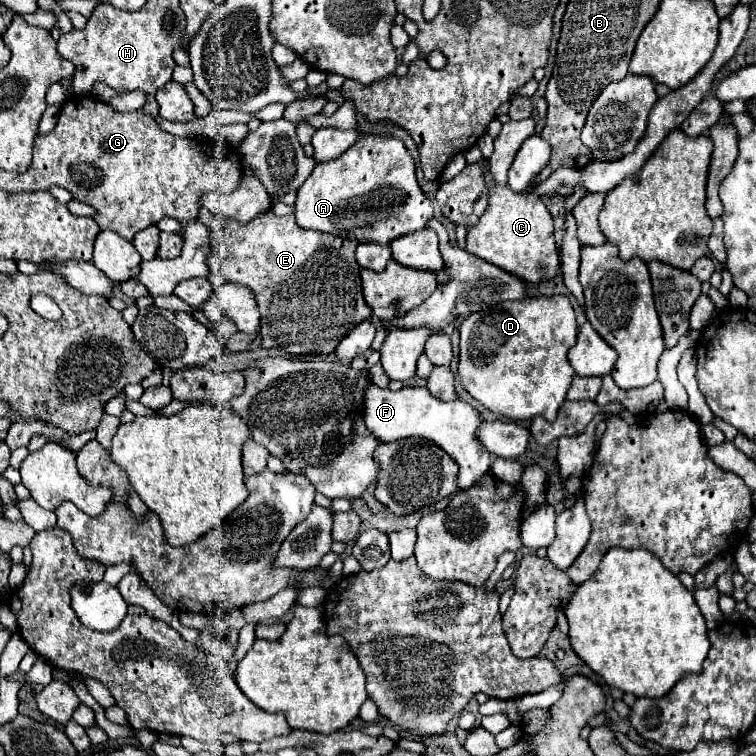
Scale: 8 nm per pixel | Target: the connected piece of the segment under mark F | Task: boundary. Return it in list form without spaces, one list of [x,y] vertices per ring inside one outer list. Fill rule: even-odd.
[[[371,385],[363,395],[363,421],[365,427],[385,443],[405,437],[425,437],[437,443],[459,465],[459,489],[469,489],[491,469],[491,455],[475,437],[475,431],[483,419],[469,403],[461,399],[443,403],[433,397],[427,387],[403,387],[399,391],[391,391]]]

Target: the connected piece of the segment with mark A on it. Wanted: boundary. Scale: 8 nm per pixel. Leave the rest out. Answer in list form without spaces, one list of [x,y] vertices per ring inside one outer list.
[[[363,135],[341,157],[317,163],[295,201],[299,227],[355,237],[359,243],[387,245],[401,235],[421,231],[431,217],[433,205],[417,185],[413,157],[393,137]]]

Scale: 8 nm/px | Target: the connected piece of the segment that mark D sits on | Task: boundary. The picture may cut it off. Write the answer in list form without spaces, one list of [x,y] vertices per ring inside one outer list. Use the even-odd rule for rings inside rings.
[[[565,295],[503,301],[471,313],[459,327],[459,375],[473,399],[509,419],[537,415],[555,421],[575,375],[567,351],[577,343],[577,321]]]

